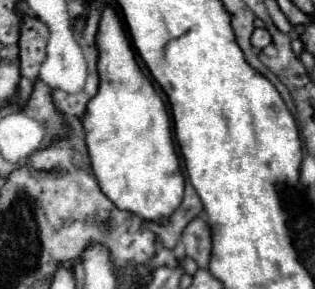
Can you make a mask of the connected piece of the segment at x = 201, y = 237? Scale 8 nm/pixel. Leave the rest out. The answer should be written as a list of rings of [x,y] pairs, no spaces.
[[[195,217],[183,231],[181,243],[187,249],[187,257],[195,259],[201,269],[207,269],[211,255],[211,231],[201,217]]]

